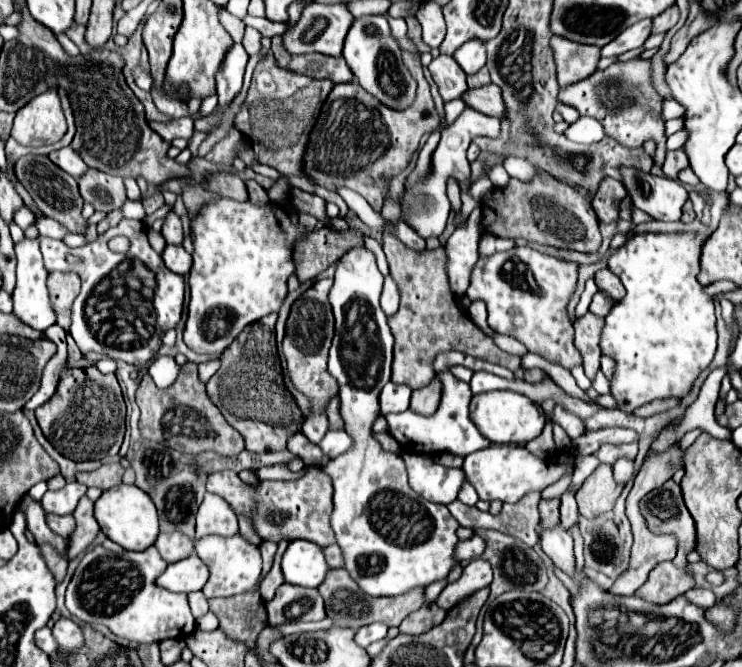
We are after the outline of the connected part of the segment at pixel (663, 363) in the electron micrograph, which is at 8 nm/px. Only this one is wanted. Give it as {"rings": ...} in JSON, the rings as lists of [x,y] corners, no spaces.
{"rings":[[[636,233],[620,249],[608,257],[608,269],[620,277],[626,295],[606,315],[602,327],[600,349],[616,361],[610,393],[616,399],[616,409],[632,413],[636,407],[654,399],[684,397],[690,393],[698,375],[712,363],[716,353],[716,317],[712,297],[704,293],[696,275],[700,273],[700,253],[708,233]]]}

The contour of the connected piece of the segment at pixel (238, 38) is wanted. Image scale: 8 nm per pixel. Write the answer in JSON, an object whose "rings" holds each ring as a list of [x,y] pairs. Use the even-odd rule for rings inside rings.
{"rings":[[[222,8],[219,12],[220,21],[222,21],[222,27],[226,27],[226,31],[230,33],[230,37],[234,39],[234,43],[242,43],[242,35],[244,35],[244,23],[238,21],[238,17],[234,17],[232,13],[229,13],[226,8]]]}

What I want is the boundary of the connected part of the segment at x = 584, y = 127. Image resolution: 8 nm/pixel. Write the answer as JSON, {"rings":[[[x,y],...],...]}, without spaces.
{"rings":[[[580,117],[576,123],[572,123],[566,131],[568,139],[574,143],[584,143],[584,145],[592,145],[598,143],[606,137],[606,131],[602,127],[600,121],[592,119],[592,117]]]}

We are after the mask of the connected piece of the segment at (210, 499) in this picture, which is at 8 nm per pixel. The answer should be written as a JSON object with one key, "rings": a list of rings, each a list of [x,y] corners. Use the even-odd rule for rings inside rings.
{"rings":[[[212,493],[204,495],[204,501],[196,513],[196,539],[206,535],[232,537],[238,533],[238,517],[230,505]]]}

